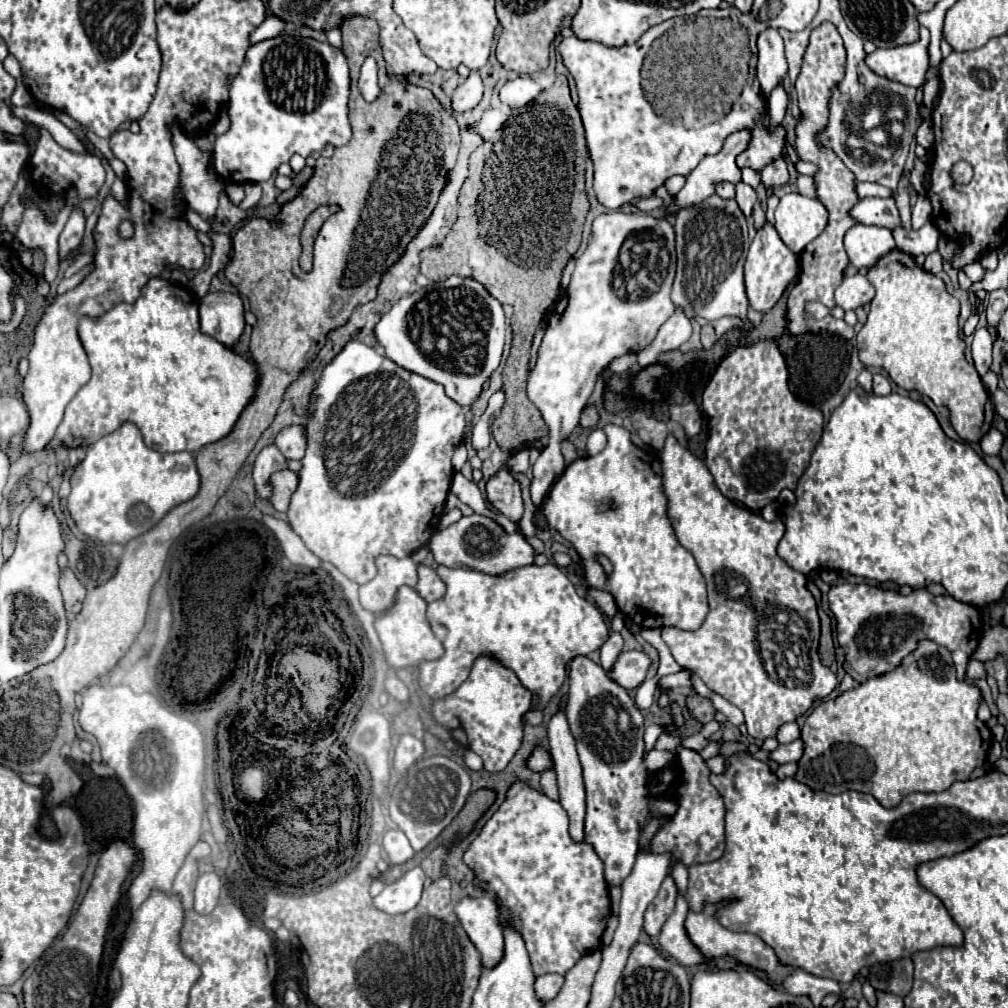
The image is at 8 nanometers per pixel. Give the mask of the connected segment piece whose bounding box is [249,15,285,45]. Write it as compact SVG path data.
M269 15L251 35L249 35L249 45L255 45L255 43L261 43L265 39L273 39L277 37L281 31L283 31L285 23L281 19L277 19L275 15Z

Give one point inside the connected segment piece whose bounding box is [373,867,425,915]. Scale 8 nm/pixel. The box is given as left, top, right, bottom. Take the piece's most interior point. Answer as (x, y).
(403, 894)

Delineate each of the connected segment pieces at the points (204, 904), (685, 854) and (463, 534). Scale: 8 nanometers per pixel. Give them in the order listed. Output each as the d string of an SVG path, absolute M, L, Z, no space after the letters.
M203 873L195 885L195 911L201 915L209 915L219 899L221 879L217 873Z
M665 731L657 743L655 749L669 749L675 751L681 763L681 777L687 777L687 783L681 783L673 789L669 789L665 795L679 801L679 811L667 819L665 827L655 835L653 839L653 851L663 853L669 851L673 855L673 861L679 859L683 865L695 865L695 863L707 863L721 857L725 851L725 805L719 797L717 789L711 785L705 761L699 757L699 753L691 749L681 747L681 739L673 737L669 731Z
M483 515L461 517L457 523L437 531L429 541L429 551L433 553L435 561L445 567L469 567L475 571L483 571L489 575L501 575L505 571L525 567L533 563L535 551L527 543L521 533L505 533L493 519Z

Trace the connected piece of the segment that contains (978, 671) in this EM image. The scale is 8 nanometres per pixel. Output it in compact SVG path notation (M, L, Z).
M971 659L971 661L969 661L969 667L967 667L967 679L975 681L975 679L985 677L985 675L987 675L987 673L985 673L985 669L983 669L983 663Z

